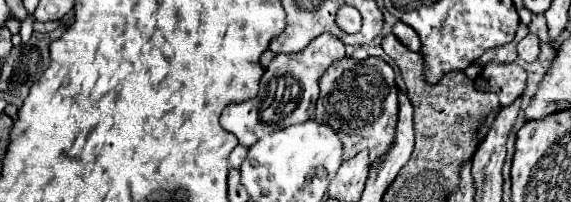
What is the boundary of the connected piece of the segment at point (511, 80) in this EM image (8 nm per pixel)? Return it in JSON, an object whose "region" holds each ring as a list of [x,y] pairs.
{"region":[[[490,61],[476,79],[476,89],[484,93],[496,93],[500,104],[506,107],[523,94],[526,80],[527,73],[520,65]]]}

